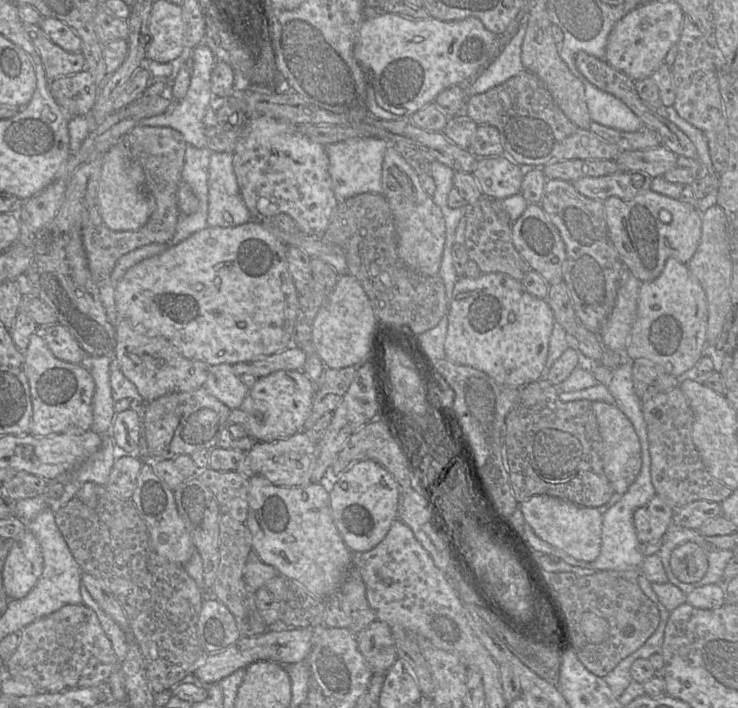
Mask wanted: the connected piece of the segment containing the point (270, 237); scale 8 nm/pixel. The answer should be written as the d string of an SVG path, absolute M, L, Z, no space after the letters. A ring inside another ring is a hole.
M252 219L247 223L231 228L207 226L163 253L146 258L129 268L124 276L115 284L114 298L118 315L121 320L128 321L133 327L147 334L167 339L185 358L202 361L209 366L250 363L289 347L297 347L292 343L292 335L298 315L299 294L288 269L286 259L287 246L292 245L282 243L257 220Z

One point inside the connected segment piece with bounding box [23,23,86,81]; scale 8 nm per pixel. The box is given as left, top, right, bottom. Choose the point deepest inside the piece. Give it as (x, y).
(57, 62)

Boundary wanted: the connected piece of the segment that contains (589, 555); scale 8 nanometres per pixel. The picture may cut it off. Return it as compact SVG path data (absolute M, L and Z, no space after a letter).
M533 495L519 504L525 522L539 538L577 560L592 562L598 557L601 549L602 514L597 508L548 495Z

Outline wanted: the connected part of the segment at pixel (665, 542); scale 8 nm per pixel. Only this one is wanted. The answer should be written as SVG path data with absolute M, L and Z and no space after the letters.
M673 523L669 525L662 537L662 545L657 554L662 561L669 582L676 587L679 585L679 581L676 580L670 566L671 552L676 546L684 542L695 542L702 547L706 553L711 550L711 548L714 548L714 546L711 546L712 544L708 543L702 537L698 530L683 528Z

